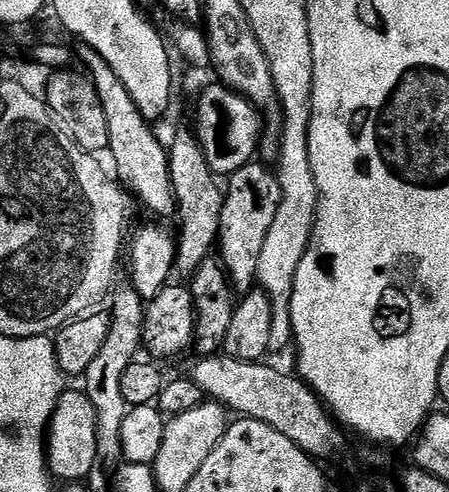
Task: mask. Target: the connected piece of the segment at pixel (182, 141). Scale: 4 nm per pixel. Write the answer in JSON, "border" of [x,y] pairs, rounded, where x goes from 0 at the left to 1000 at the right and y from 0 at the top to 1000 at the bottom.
{"border":[[[399,270],[390,278],[390,289],[376,295],[376,339],[381,341],[381,378],[390,382],[390,415],[394,419],[394,443],[399,441],[399,474],[394,465],[394,504],[390,508],[390,545],[392,557],[401,555],[401,565],[423,567],[448,543],[448,535],[459,522],[472,520],[488,488],[488,453],[492,449],[492,421],[501,398],[492,376],[486,376],[483,356],[465,339],[461,313],[454,297],[432,278],[437,272]]]}

